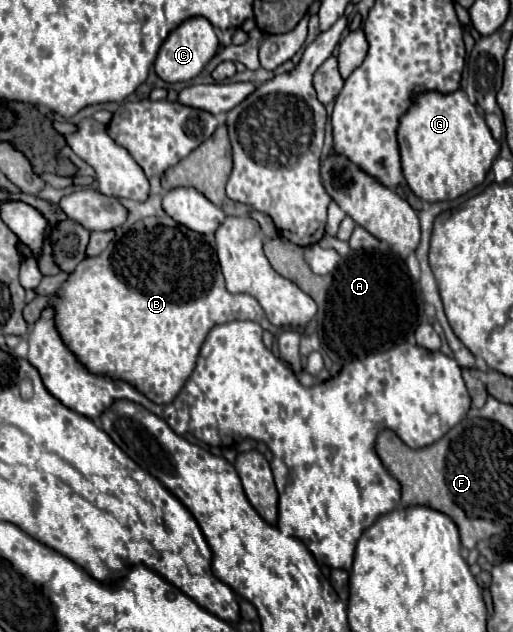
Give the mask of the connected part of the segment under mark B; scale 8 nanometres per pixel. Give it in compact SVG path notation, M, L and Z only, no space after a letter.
M169 216L145 218L135 222L127 232L117 232L117 238L99 256L83 260L79 268L69 274L57 298L37 296L27 304L23 310L25 320L35 322L47 304L55 306L55 322L63 342L91 372L121 378L155 404L171 404L171 400L175 400L187 376L195 370L199 348L213 326L231 320L261 322L265 316L253 296L227 292L217 260L215 238L197 234Z

